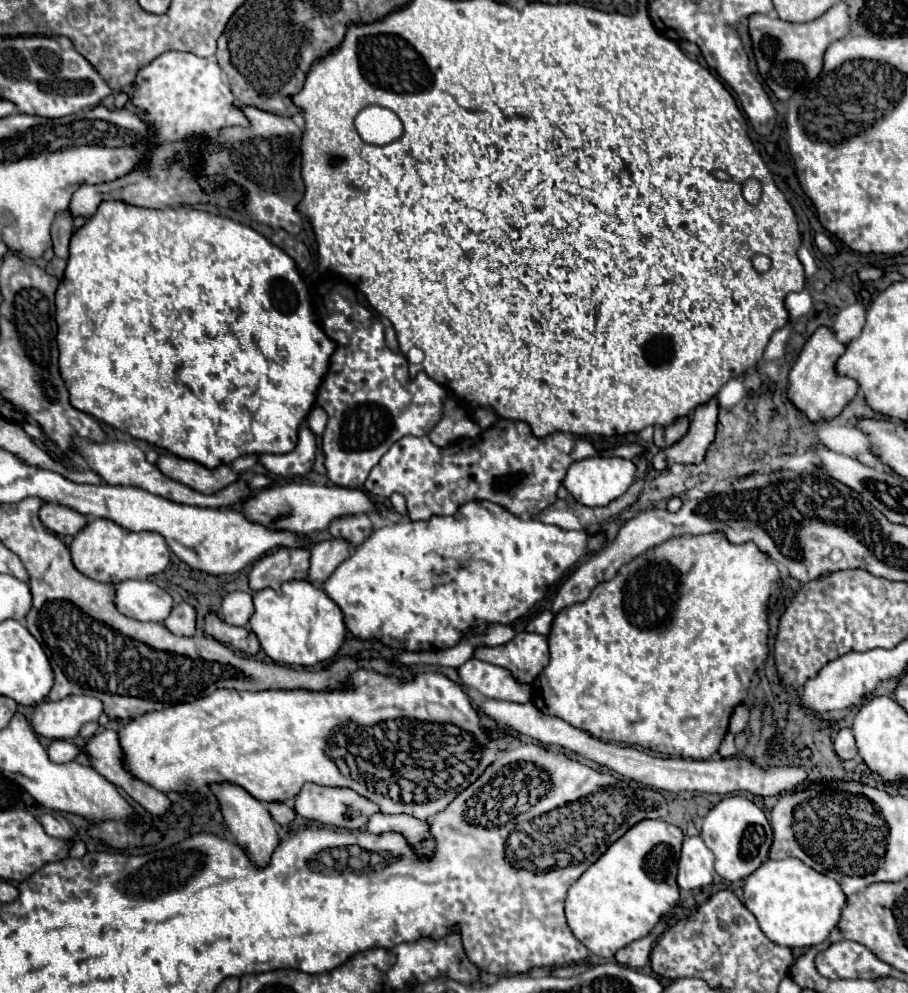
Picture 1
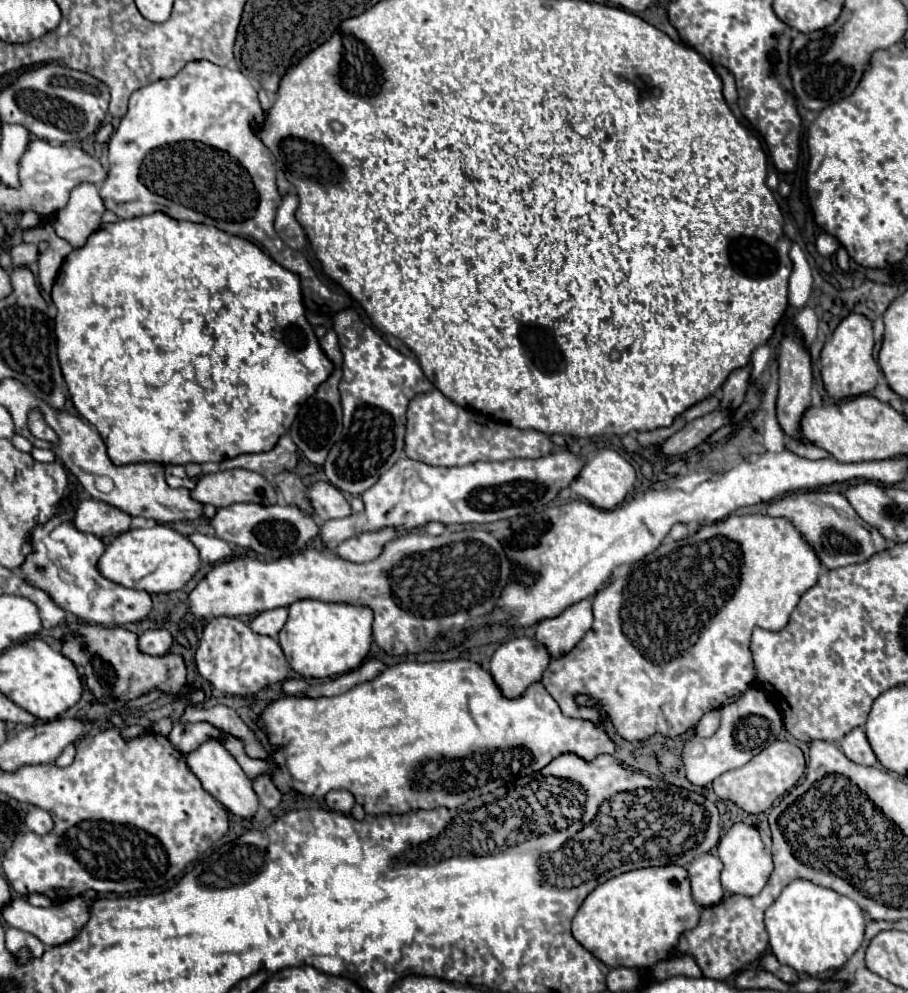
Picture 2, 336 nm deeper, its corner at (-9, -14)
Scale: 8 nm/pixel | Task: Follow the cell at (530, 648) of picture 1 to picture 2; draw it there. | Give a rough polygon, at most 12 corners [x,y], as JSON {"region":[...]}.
{"region":[[591,602],[539,622],[535,640],[551,658],[567,654],[591,624]]}

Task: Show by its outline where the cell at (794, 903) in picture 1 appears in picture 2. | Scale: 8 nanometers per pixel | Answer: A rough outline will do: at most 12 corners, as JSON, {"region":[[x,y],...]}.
{"region":[[799,878],[765,910],[771,952],[817,976],[863,942],[863,910]]}

